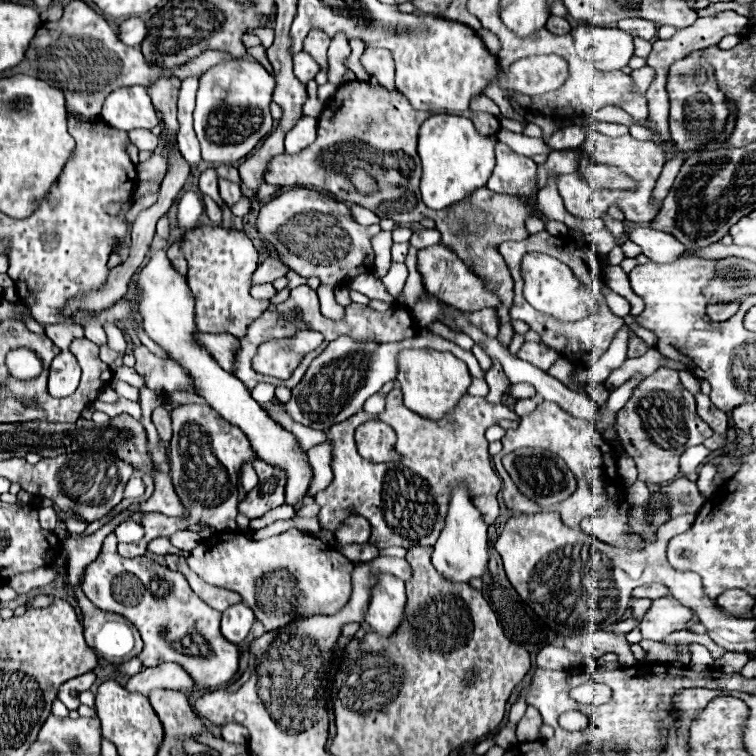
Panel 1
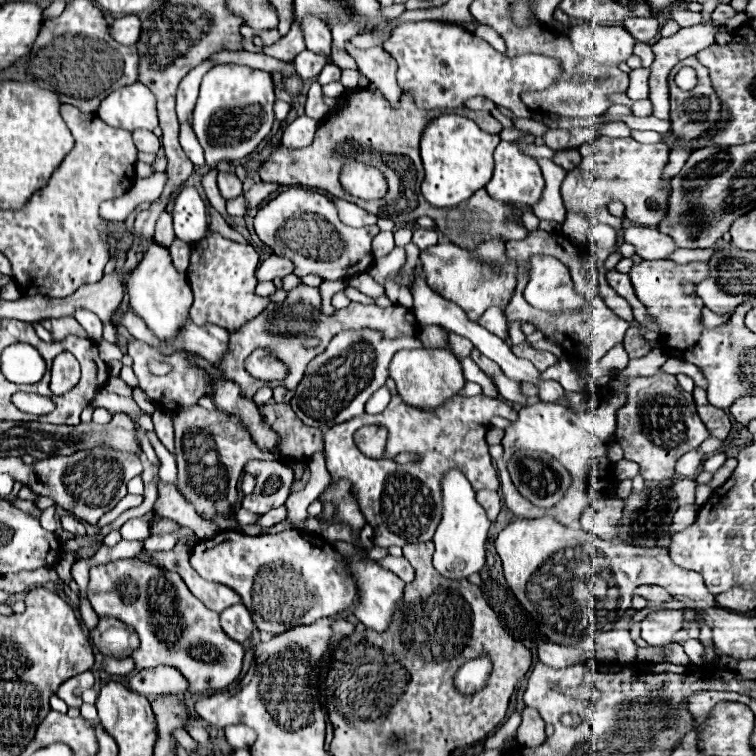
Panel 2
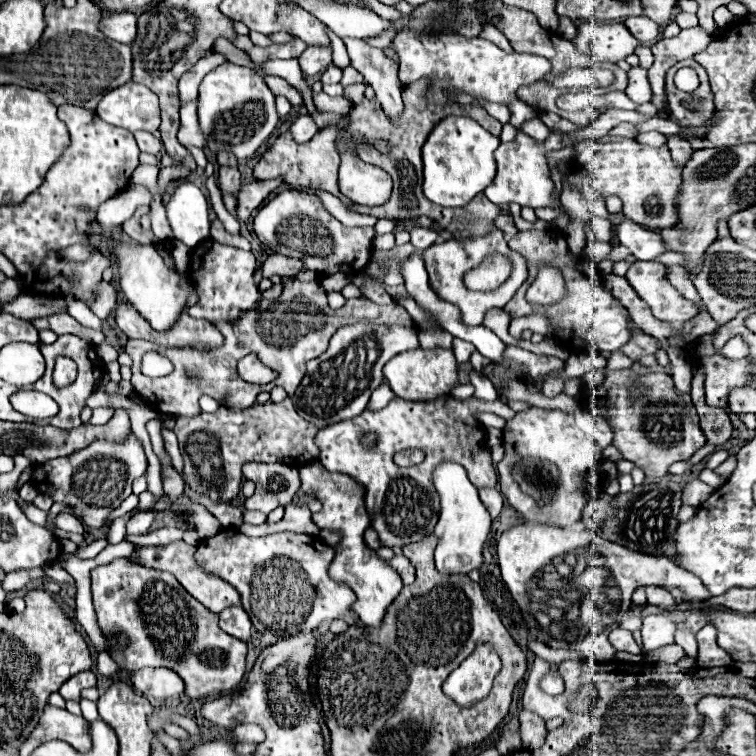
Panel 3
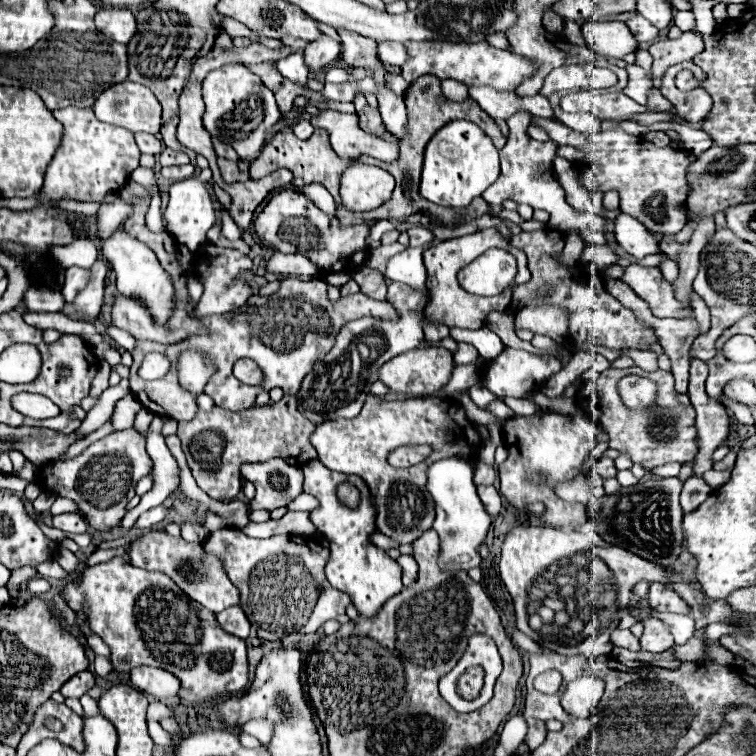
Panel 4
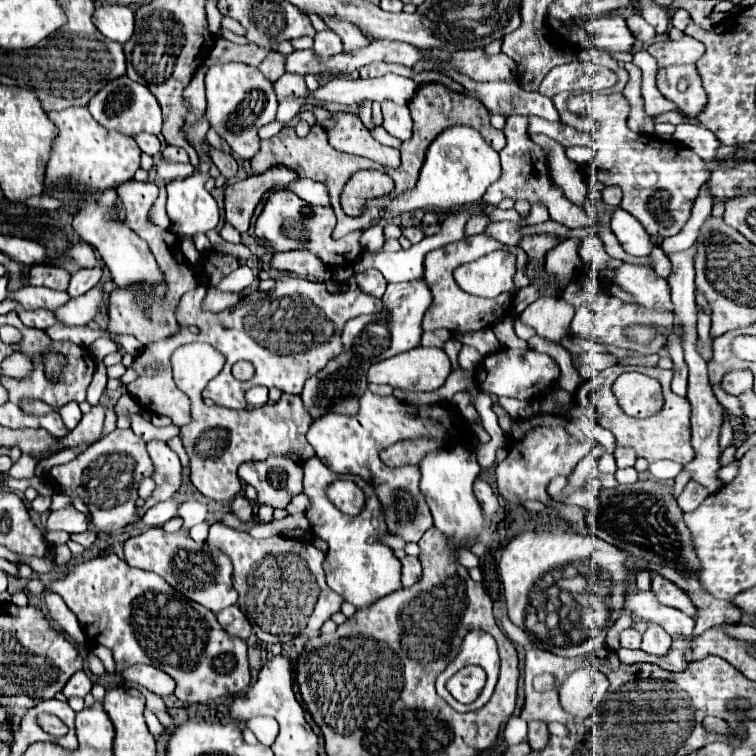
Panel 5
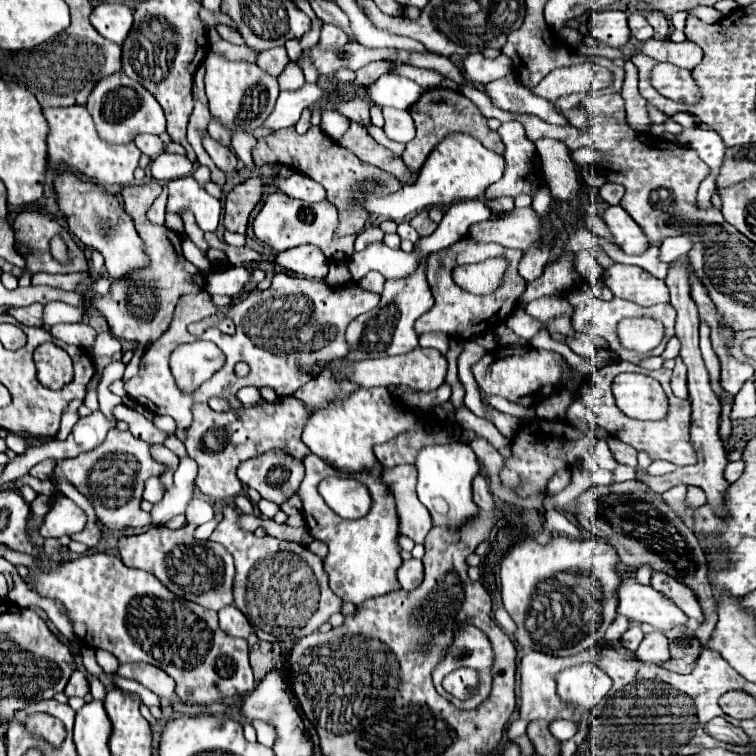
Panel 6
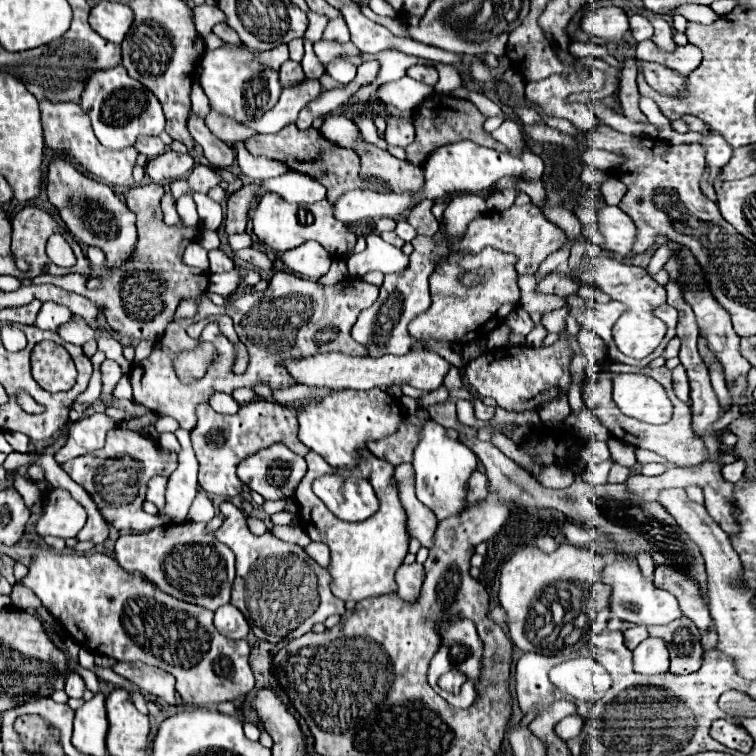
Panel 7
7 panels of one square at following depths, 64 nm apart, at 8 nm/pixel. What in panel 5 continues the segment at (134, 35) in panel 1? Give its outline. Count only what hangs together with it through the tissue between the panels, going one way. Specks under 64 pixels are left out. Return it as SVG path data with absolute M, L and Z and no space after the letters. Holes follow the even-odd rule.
M102 6L92 16L94 26L114 42L128 42L134 34L134 12L128 6Z

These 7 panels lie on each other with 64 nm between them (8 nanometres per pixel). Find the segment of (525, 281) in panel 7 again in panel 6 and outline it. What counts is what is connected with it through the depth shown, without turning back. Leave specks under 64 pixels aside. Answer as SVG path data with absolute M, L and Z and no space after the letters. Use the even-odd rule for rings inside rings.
M542 296L542 298L526 304L526 314L530 314L536 322L546 324L546 322L550 322L562 314L566 314L570 318L572 306L562 296Z

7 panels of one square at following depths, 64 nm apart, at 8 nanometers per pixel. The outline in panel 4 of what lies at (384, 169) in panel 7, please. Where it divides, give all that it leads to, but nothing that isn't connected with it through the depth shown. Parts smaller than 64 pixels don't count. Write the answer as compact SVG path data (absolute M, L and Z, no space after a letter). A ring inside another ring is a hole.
M334 110L322 112L332 112L332 116L312 116L310 122L314 128L326 128L330 132L330 142L338 156L358 158L360 154L368 154L384 162L392 162L398 158L398 146L392 142L384 142L378 136L362 132L358 128L356 114L340 114Z

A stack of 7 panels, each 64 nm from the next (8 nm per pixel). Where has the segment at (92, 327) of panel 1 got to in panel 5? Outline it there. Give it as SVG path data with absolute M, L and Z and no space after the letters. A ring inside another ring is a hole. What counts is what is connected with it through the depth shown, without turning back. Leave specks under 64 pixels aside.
M80 268L76 272L72 272L72 278L70 278L70 284L68 284L68 294L70 296L80 296L84 294L90 284L94 286L98 280L100 280L100 274L102 274L102 268Z

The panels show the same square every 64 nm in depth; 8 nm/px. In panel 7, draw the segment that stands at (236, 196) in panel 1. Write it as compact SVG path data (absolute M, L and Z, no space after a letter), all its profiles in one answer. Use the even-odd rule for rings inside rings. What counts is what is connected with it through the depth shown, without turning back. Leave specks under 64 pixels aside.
M190 114L188 120L188 130L194 136L194 140L202 146L204 156L210 160L210 164L218 166L218 168L228 168L234 164L234 152L228 144L224 144L222 140L218 140L204 124L204 120L196 118L194 114Z

